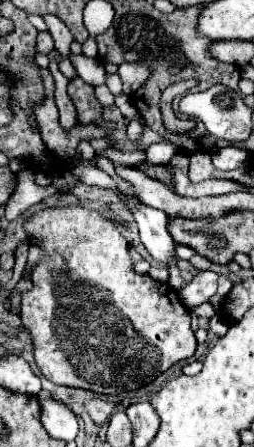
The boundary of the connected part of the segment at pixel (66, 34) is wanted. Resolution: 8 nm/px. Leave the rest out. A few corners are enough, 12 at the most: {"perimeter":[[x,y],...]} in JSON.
{"perimeter":[[61,18],[45,20],[55,50],[69,58],[73,40]]}

